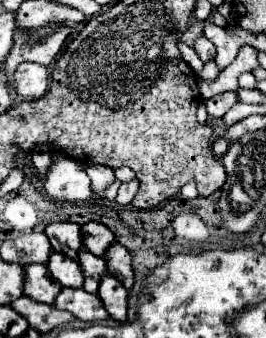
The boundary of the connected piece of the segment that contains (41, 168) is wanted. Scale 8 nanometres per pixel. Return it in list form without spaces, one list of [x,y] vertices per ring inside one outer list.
[[[33,153],[33,157],[31,157],[31,161],[33,161],[33,165],[35,165],[35,169],[37,169],[37,173],[39,173],[39,177],[41,179],[45,179],[45,175],[47,175],[47,169],[51,167],[51,157],[49,157],[49,153]]]

